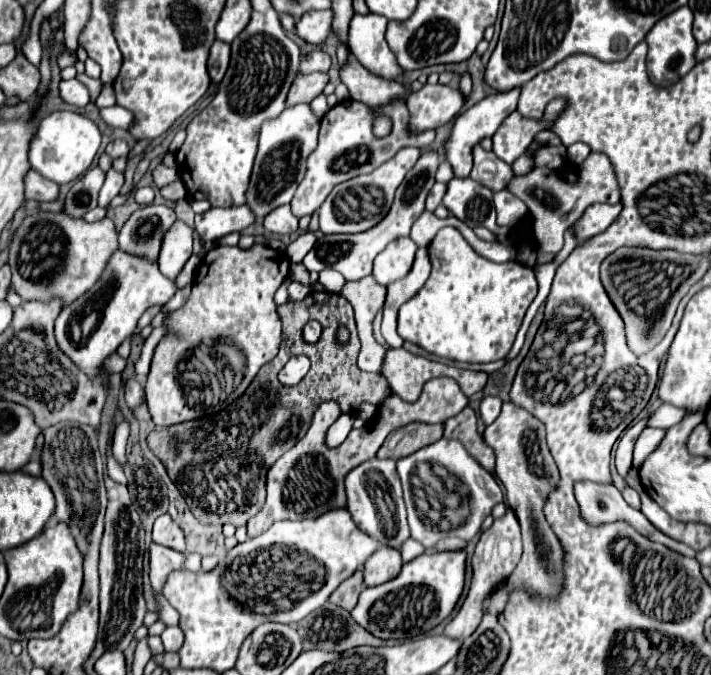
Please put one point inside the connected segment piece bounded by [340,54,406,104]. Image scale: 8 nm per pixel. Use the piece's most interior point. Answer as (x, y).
(363, 85)

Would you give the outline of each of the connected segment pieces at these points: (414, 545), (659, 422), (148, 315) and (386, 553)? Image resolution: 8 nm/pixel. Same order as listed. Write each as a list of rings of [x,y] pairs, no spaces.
[[[408,538],[402,544],[402,554],[404,554],[404,562],[410,562],[412,558],[418,558],[420,554],[424,554],[424,546],[420,542],[416,542],[414,538]]]
[[[663,403],[660,408],[650,416],[648,426],[654,426],[654,428],[670,428],[670,426],[674,426],[676,422],[680,422],[682,418],[686,418],[687,414],[687,410]]]
[[[150,306],[150,308],[142,314],[142,318],[140,318],[140,322],[138,322],[138,326],[132,336],[139,334],[144,326],[148,326],[148,324],[152,322],[152,318],[154,318],[160,310],[162,310],[162,306]]]
[[[380,546],[372,554],[372,558],[368,558],[368,562],[364,564],[364,584],[366,586],[384,584],[396,578],[400,568],[402,568],[400,552],[392,546]]]

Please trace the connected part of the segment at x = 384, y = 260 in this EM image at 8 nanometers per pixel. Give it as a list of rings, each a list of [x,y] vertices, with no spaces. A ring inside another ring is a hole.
[[[406,238],[406,240],[396,240],[392,242],[378,260],[374,260],[374,278],[382,286],[388,286],[400,278],[404,278],[414,262],[416,254],[416,244]]]

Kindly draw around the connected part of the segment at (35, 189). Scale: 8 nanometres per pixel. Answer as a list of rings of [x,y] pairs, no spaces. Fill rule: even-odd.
[[[28,170],[24,176],[24,196],[28,200],[38,200],[38,202],[50,202],[58,194],[58,186],[44,176],[40,176],[36,170]]]

